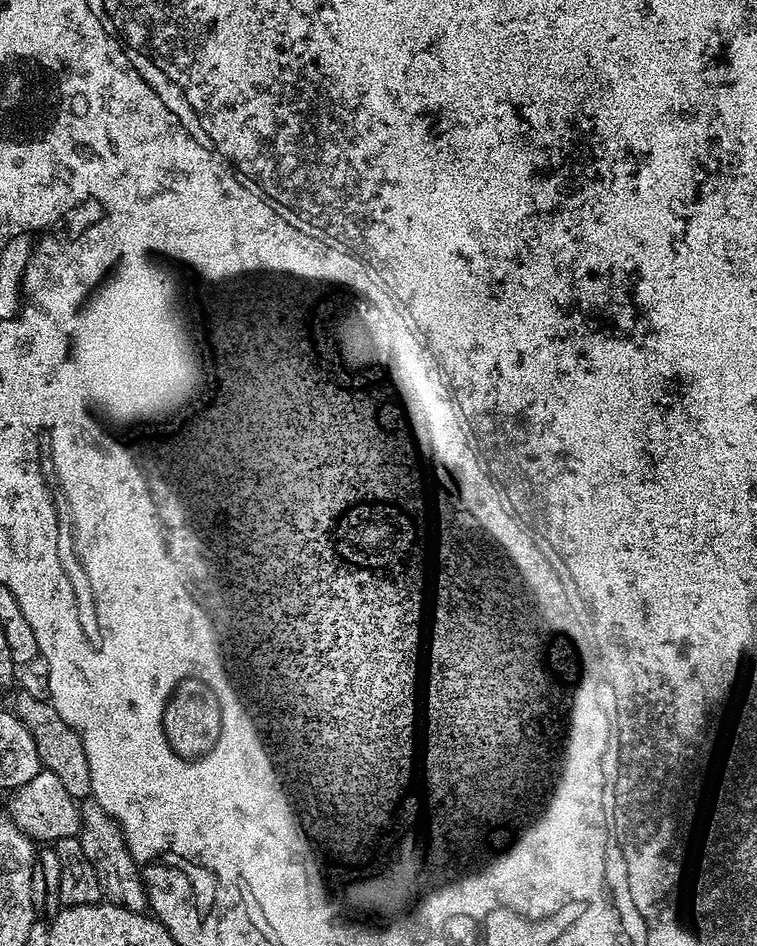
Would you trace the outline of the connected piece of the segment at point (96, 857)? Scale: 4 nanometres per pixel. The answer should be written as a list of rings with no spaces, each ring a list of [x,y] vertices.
[[[87,799],[80,804],[80,841],[82,854],[90,858],[90,866],[98,874],[98,882],[104,891],[104,900],[109,904],[117,904],[131,912],[144,912],[148,908],[148,892],[144,889],[144,881],[140,878],[140,868],[134,862],[130,850],[126,846],[124,832],[120,824],[98,802]]]

